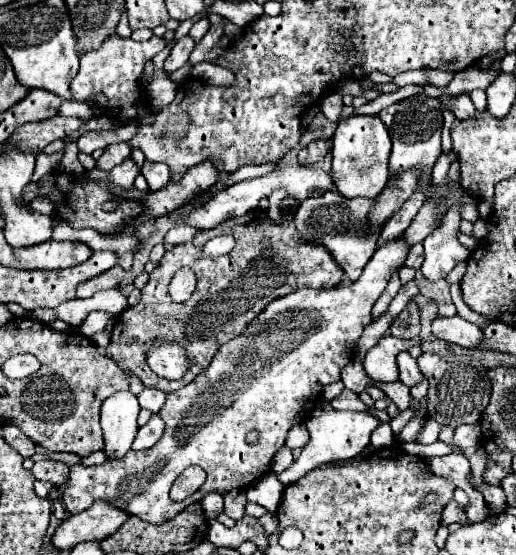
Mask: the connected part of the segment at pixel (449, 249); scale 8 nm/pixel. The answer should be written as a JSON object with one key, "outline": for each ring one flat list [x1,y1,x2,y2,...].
{"outline":[[460,201,451,206,447,216,443,218,443,224,435,232,431,232,431,236,427,236,423,240,425,262,421,266,421,272,429,282,443,280,457,262,467,260,467,256,469,256,467,248,463,248,457,240,459,222,461,222,459,212,464,204,463,201]]}

